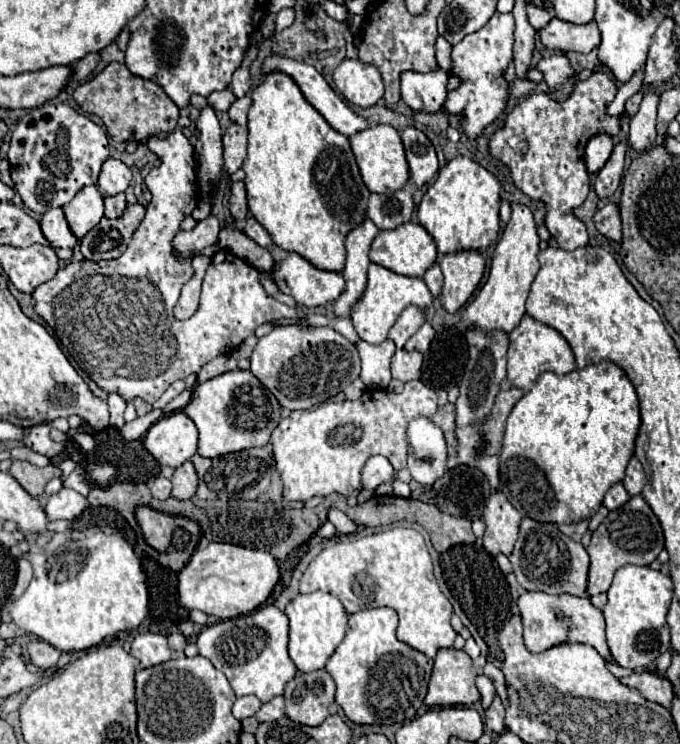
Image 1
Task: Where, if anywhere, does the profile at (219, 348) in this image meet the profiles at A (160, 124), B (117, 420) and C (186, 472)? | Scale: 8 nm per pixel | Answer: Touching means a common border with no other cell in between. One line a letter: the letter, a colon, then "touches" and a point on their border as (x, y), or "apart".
A: touches (169, 133)
B: touches (119, 395)
C: apart

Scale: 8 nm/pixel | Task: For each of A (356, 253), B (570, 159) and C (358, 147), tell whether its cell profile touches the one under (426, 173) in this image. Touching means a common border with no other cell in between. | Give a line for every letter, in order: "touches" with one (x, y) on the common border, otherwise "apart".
A: apart
B: apart
C: touches (405, 157)

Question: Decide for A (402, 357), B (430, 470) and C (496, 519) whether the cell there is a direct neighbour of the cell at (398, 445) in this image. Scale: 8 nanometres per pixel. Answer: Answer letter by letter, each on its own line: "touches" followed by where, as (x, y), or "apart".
A: touches (410, 380)
B: touches (406, 435)
C: apart

